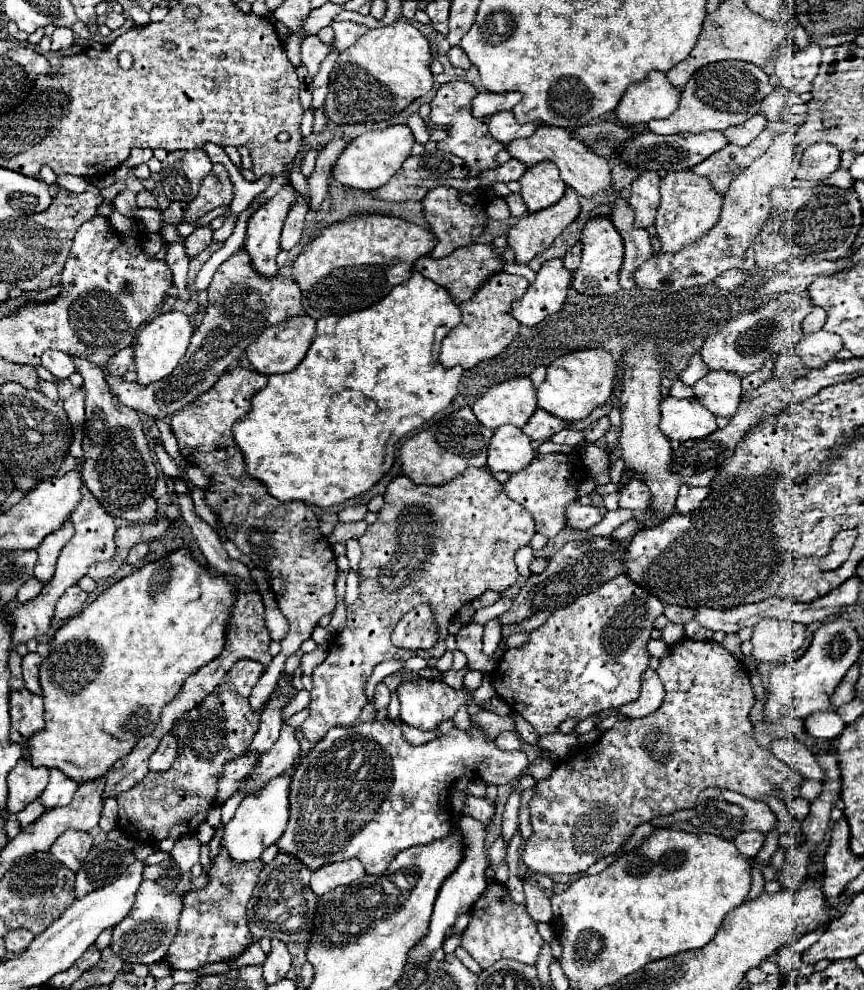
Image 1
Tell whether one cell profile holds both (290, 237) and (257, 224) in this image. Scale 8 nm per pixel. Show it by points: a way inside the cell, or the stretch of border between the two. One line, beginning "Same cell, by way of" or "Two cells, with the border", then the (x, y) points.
Two cells, with the border (281, 250), (280, 239), (283, 224), (286, 220), (286, 217), (288, 216), (288, 213), (290, 212), (291, 206), (295, 203), (295, 195), (293, 189)

